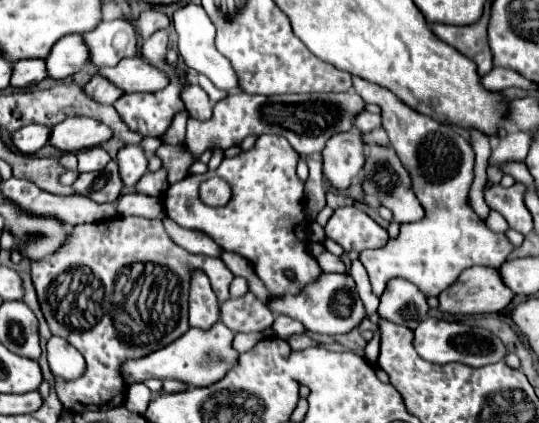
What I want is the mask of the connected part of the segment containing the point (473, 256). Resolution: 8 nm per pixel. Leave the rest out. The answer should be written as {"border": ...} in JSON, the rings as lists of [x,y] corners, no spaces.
{"border":[[[352,77],[352,83],[354,91],[366,103],[382,107],[384,129],[390,137],[390,145],[406,167],[414,193],[426,211],[422,221],[402,225],[400,235],[390,239],[386,247],[360,253],[358,259],[368,271],[374,295],[380,297],[390,279],[402,277],[410,279],[410,283],[414,283],[426,297],[436,297],[468,267],[482,265],[498,269],[510,251],[514,251],[514,245],[508,241],[506,233],[488,229],[486,221],[480,219],[466,201],[474,179],[474,151],[466,137],[434,117],[414,111],[392,91],[386,91],[386,87],[378,87],[360,77]]]}

